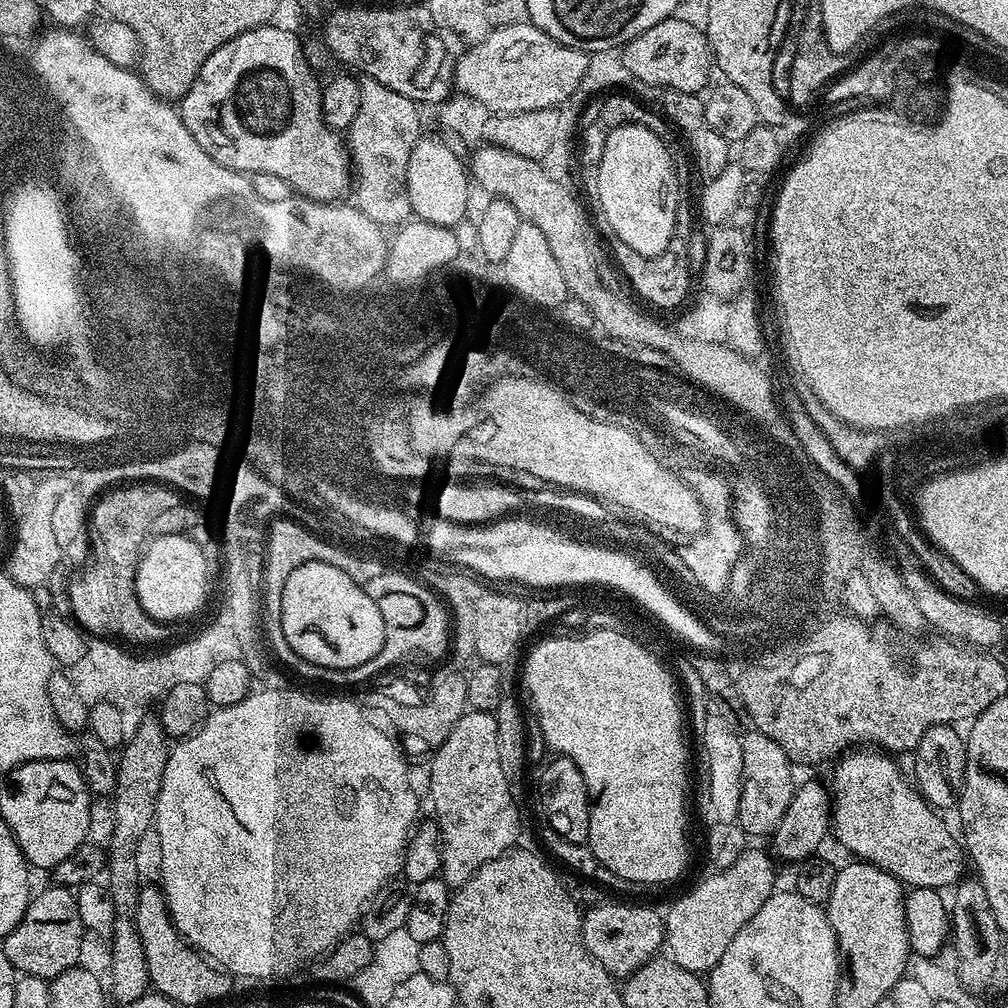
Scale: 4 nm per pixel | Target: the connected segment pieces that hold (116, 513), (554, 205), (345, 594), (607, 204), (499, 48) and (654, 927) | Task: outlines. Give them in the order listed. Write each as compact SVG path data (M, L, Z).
M132 482L127 486L105 491L90 508L90 544L92 561L84 568L84 577L68 590L72 601L71 619L85 633L96 638L127 640L157 640L165 628L152 624L154 618L144 609L136 593L136 571L142 549L152 532L152 523L166 510L175 508L177 493L163 483Z
M490 143L476 149L470 156L470 176L475 187L477 184L482 191L489 192L489 197L510 202L518 210L523 223L533 224L542 230L562 270L562 278L566 278L569 297L582 302L583 307L587 306L588 302L592 302L592 296L596 296L596 290L592 292L592 288L596 288L602 273L596 269L596 260L588 245L588 216L579 198L562 181L555 180L543 168L545 165L541 161L514 154Z
M322 562L300 565L286 579L282 590L281 622L286 641L306 662L314 662L314 666L362 666L384 645L384 614L375 599L338 567Z
M620 125L606 138L601 162L594 171L596 196L600 199L600 212L604 215L605 222L612 227L615 239L627 251L643 256L657 256L666 250L666 246L670 246L670 238L682 211L682 198L676 194L672 178L674 158L668 153L666 145L665 139L658 137L644 125Z
M529 22L522 26L493 27L476 45L469 47L456 64L454 88L459 95L477 99L492 114L518 114L543 108L559 108L575 94L586 74L589 53L560 44L550 34Z
M602 902L596 908L589 908L582 916L582 938L586 950L596 961L613 976L613 978L627 978L641 968L648 960L657 955L659 948L665 947L665 921L661 913L652 908L643 908L640 904L608 904Z

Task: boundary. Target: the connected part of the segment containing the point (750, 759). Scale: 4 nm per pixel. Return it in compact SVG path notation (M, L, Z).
M755 730L740 736L742 746L741 800L737 812L740 829L750 838L767 837L776 829L782 814L786 814L786 806L790 806L794 779L794 765L788 755L774 742L774 738L766 738L766 734Z

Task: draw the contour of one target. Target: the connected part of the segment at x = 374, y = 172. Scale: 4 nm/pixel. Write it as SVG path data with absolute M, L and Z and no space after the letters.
M361 79L360 93L362 103L358 105L358 115L354 118L354 122L350 122L346 133L346 147L351 167L354 169L354 192L356 188L354 204L362 210L362 214L366 214L366 218L370 218L385 229L392 230L397 226L405 225L413 215L410 190L406 186L406 166L410 166L410 154L422 138L421 109L415 100L398 94L398 90L390 90L390 86L382 86L382 82L377 80Z

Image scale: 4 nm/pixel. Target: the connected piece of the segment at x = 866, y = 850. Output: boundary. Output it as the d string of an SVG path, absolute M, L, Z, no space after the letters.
M849 750L835 761L834 767L836 769L832 772L832 784L830 783L830 795L832 797L832 822L830 825L834 836L840 839L840 844L848 852L853 852L855 859L860 862L867 862L878 866L882 870L886 870L893 876L895 880L900 881L901 884L907 886L909 889L914 888L935 888L937 890L951 889L953 886L960 883L962 877L965 875L964 864L966 868L966 852L962 847L961 841L952 837L952 832L946 825L940 821L941 813L936 808L932 807L922 797L921 793L917 791L911 783L909 785L904 781L904 776L900 773L900 768L895 764L893 757L883 750Z

